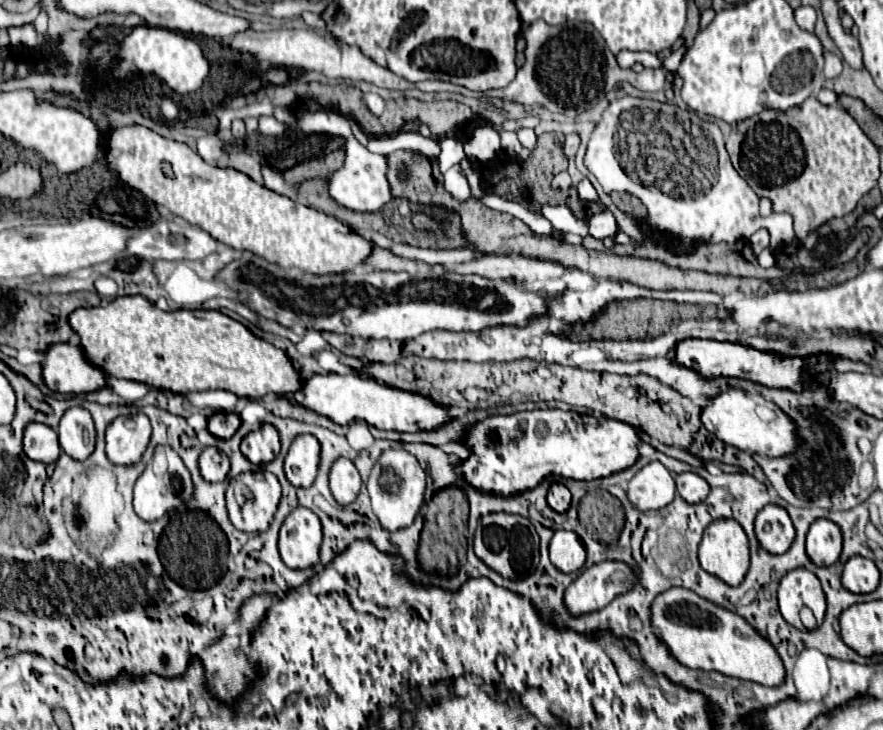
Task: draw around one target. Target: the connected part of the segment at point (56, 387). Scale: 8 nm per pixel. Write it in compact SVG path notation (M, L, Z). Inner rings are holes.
M49 344L41 362L41 376L49 390L61 394L85 394L105 386L107 376L97 366L83 358L79 344Z

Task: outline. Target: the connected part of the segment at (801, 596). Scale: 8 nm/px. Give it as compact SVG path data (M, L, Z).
M795 568L781 578L779 610L781 610L783 618L799 630L803 628L803 624L799 620L799 610L803 606L809 606L813 610L813 614L817 618L817 624L823 622L825 594L823 594L819 578L805 568Z

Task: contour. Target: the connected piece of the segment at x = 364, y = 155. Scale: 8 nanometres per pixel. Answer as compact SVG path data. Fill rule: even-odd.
M345 142L345 146L347 146L345 164L341 170L333 172L333 176L329 178L331 198L335 202L339 202L341 206L355 210L355 212L377 212L377 210L381 210L387 202L391 202L391 186L389 186L387 176L385 176L385 170L387 170L385 156L371 154L359 142L353 146L349 146Z

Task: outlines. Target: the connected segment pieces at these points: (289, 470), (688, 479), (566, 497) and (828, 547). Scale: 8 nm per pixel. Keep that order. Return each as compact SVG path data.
M301 434L289 448L285 458L285 476L293 486L307 488L313 484L319 466L319 442L311 434Z
M693 472L677 474L675 484L677 484L677 494L689 504L703 502L707 498L707 494L709 494L707 482L699 474L693 474Z
M553 482L549 488L549 494L547 494L547 502L555 512L565 512L571 504L571 492L567 490L565 484Z
M817 518L807 532L807 556L817 566L831 566L839 560L843 540L841 530L827 518Z

